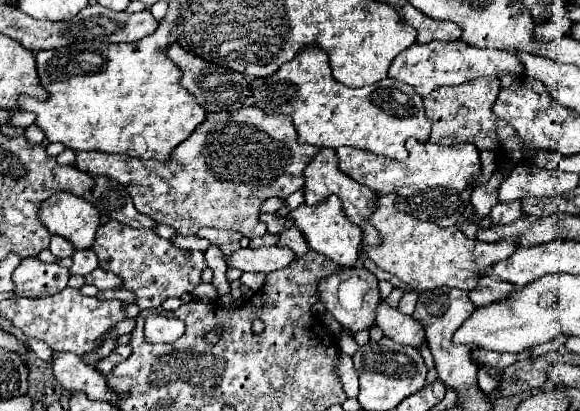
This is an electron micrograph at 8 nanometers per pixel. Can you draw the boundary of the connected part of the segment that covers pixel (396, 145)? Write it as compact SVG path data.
M319 46L303 50L297 58L283 64L279 74L257 78L251 90L257 108L267 110L267 114L279 112L293 118L301 144L321 148L353 146L393 160L403 160L409 156L405 150L407 138L413 136L419 142L427 142L431 134L431 122L427 122L423 98L415 94L411 86L391 78L361 88L343 86L333 78L329 56Z

